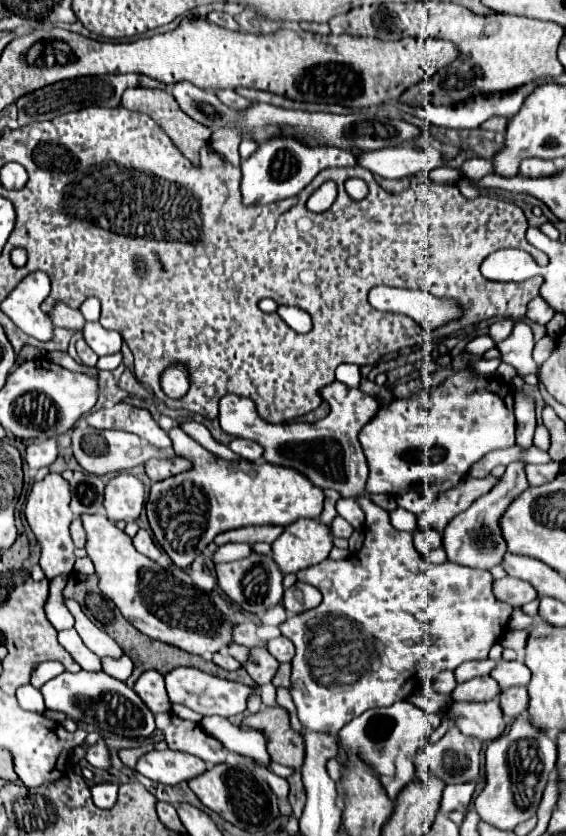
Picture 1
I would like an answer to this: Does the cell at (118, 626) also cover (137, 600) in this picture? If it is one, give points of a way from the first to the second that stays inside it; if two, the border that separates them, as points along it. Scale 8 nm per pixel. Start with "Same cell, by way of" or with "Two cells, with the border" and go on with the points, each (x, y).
Two cells, with the border (99, 588), (120, 610), (125, 620), (128, 620), (135, 626), (141, 634), (153, 640), (159, 640), (159, 642), (176, 646), (189, 654), (196, 655)

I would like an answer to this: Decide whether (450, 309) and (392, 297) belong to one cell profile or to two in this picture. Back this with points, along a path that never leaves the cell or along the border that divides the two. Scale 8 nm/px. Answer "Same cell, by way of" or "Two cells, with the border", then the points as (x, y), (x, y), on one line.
Same cell, by way of (421, 308)

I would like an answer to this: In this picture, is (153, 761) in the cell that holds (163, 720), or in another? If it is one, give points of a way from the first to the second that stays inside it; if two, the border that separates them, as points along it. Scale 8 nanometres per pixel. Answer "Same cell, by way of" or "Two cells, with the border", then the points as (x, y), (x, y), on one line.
Two cells, with the border (167, 748), (196, 756), (209, 766)

